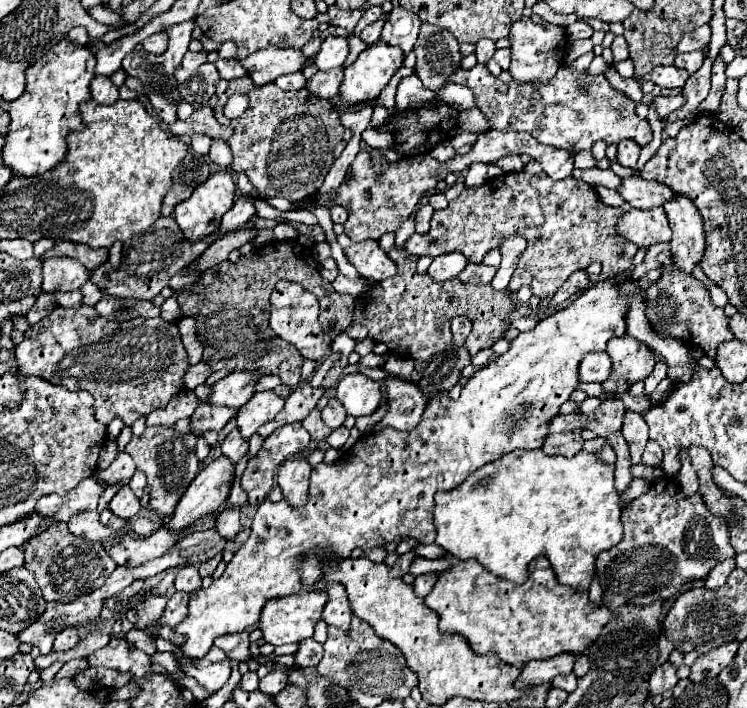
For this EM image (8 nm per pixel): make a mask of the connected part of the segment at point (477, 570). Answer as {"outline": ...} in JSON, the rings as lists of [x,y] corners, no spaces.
{"outline":[[[445,555],[451,563],[447,571],[437,573],[437,585],[425,597],[425,605],[439,615],[441,633],[465,637],[473,653],[495,653],[509,665],[525,665],[531,659],[549,659],[559,653],[581,655],[593,643],[613,613],[605,605],[593,605],[587,593],[577,593],[561,585],[547,557],[539,557],[531,577],[523,585],[495,577],[477,561],[461,561]]]}

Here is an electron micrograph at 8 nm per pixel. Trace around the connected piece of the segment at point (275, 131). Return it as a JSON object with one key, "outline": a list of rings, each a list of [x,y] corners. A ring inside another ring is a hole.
{"outline":[[[251,77],[229,81],[229,89],[219,97],[215,107],[215,117],[235,131],[227,141],[233,151],[231,169],[245,171],[261,199],[285,197],[289,201],[299,201],[311,197],[333,165],[333,149],[345,131],[339,115],[325,99],[311,95],[307,89],[281,91],[273,83],[257,87]],[[235,93],[247,95],[249,107],[239,119],[229,119],[223,113],[223,105]]]}

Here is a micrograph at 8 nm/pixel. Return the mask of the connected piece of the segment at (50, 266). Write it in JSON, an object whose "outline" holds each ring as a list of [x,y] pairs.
{"outline":[[[53,257],[43,261],[43,291],[77,291],[87,281],[89,271],[75,259]]]}

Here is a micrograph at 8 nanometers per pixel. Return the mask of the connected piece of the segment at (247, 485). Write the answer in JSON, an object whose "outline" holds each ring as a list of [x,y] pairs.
{"outline":[[[301,423],[283,425],[283,427],[275,429],[275,431],[263,441],[263,447],[261,447],[259,453],[249,461],[249,465],[247,465],[247,469],[245,469],[243,477],[241,477],[241,487],[243,487],[243,491],[247,493],[247,499],[249,499],[247,503],[249,503],[251,507],[261,505],[261,501],[265,501],[265,499],[269,497],[269,493],[271,493],[271,489],[273,489],[275,469],[277,469],[283,461],[287,461],[289,457],[293,457],[293,455],[305,451],[307,445],[309,445],[309,441],[311,441],[311,439],[309,439],[309,433],[303,429]]]}

